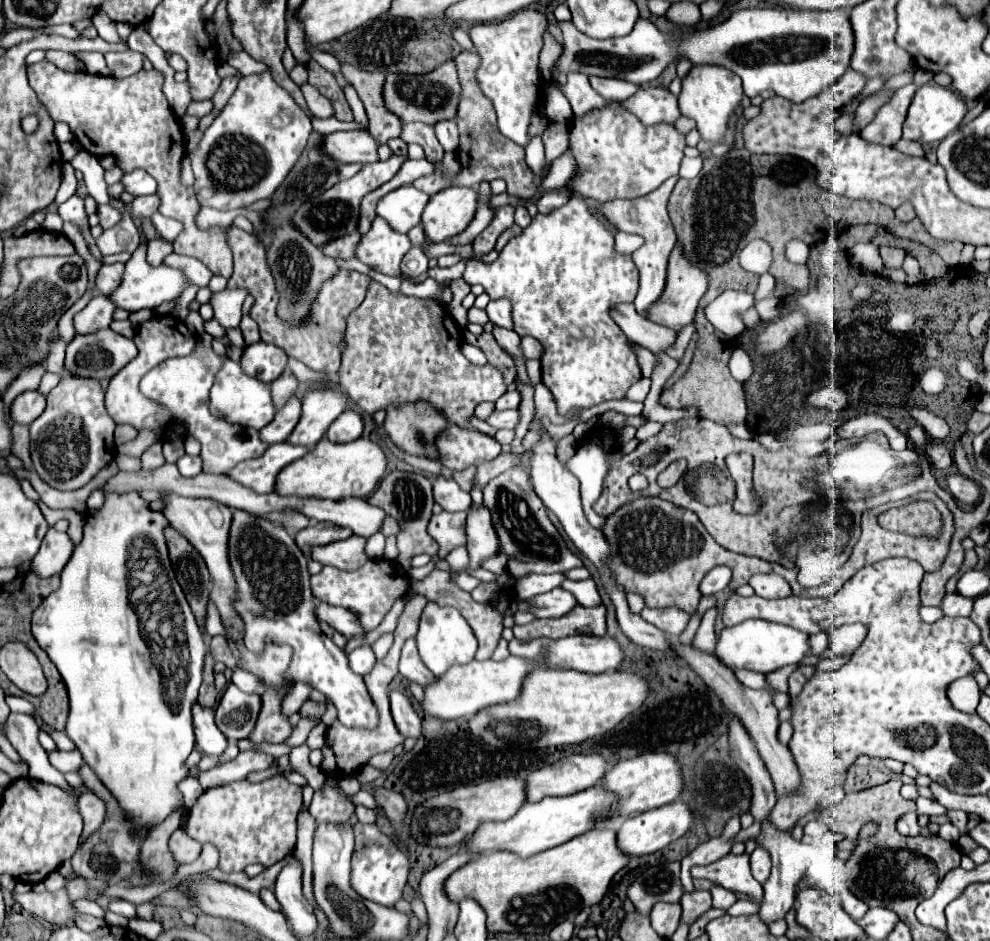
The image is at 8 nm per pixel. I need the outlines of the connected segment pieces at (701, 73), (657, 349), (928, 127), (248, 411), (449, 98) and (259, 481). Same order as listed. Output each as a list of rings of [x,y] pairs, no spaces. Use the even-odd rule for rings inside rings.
[[[693,66],[683,78],[683,90],[679,94],[679,110],[683,116],[697,122],[701,140],[709,144],[719,144],[725,138],[729,120],[743,102],[743,88],[737,74],[721,66]]]
[[[633,304],[615,306],[611,310],[611,318],[615,320],[615,324],[623,330],[623,334],[631,342],[651,350],[653,354],[667,352],[677,340],[677,332],[675,330],[671,330],[667,326],[661,326],[661,324],[655,324],[655,322],[651,322],[647,318],[641,318],[635,312]]]
[[[921,86],[915,92],[913,102],[909,106],[909,112],[907,112],[907,118],[905,118],[905,124],[903,124],[903,138],[919,142],[919,144],[941,142],[945,136],[949,136],[951,132],[957,130],[961,118],[965,116],[965,110],[967,110],[965,102],[951,88],[943,88],[943,86]]]
[[[227,360],[223,364],[223,368],[219,370],[219,374],[215,376],[215,384],[211,388],[211,410],[213,410],[213,414],[223,416],[225,420],[229,420],[233,424],[253,426],[257,430],[267,426],[275,416],[269,384],[257,380],[255,376],[245,374],[241,364],[233,362],[233,360]]]
[[[445,62],[433,72],[423,74],[423,76],[387,74],[385,84],[383,84],[383,102],[385,102],[385,108],[391,110],[401,120],[427,120],[427,124],[435,124],[443,118],[447,120],[455,118],[459,92],[461,92],[461,86],[457,80],[455,64]]]
[[[289,442],[271,444],[263,456],[237,464],[237,468],[233,468],[233,472],[229,472],[227,476],[253,488],[255,492],[269,494],[269,492],[275,492],[277,474],[287,464],[295,462],[297,458],[303,458],[307,452],[309,452],[307,446],[295,446]]]

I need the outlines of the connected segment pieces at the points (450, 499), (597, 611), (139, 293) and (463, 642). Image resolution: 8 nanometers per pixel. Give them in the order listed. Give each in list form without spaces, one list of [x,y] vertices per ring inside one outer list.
[[[439,476],[433,482],[433,494],[435,494],[435,502],[447,512],[469,510],[469,506],[471,506],[471,494],[461,490],[453,478]]]
[[[575,606],[569,614],[561,618],[549,620],[533,620],[525,626],[513,626],[513,634],[519,640],[535,640],[535,638],[565,638],[575,634],[593,634],[605,636],[605,606]]]
[[[143,234],[143,240],[138,248],[133,252],[131,260],[125,264],[125,276],[121,286],[111,294],[111,300],[117,304],[117,308],[125,308],[129,312],[141,310],[141,308],[151,308],[155,310],[163,302],[175,302],[187,286],[191,286],[191,280],[183,272],[183,268],[155,268],[146,260],[148,240]]]
[[[427,604],[425,606],[425,610],[421,614],[419,632],[415,636],[415,642],[417,642],[419,656],[421,656],[423,664],[437,678],[443,676],[451,664],[471,662],[475,658],[475,652],[477,652],[477,638],[471,632],[471,628],[465,622],[465,618],[455,608],[441,608],[437,604]]]

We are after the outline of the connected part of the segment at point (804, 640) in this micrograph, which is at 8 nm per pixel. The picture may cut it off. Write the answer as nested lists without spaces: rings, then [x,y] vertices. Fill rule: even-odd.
[[[745,620],[741,624],[725,628],[721,632],[715,654],[729,668],[745,668],[745,670],[769,674],[787,664],[799,664],[807,656],[809,650],[811,650],[809,634],[805,634],[797,628],[767,622],[767,620]]]

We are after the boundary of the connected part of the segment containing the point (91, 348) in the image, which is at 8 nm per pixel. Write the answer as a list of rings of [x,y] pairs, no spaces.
[[[99,330],[93,334],[75,334],[75,338],[67,344],[67,358],[65,358],[65,370],[75,372],[79,376],[91,376],[91,378],[111,378],[115,376],[125,364],[129,364],[137,356],[137,348],[133,340],[113,332],[113,330]]]

